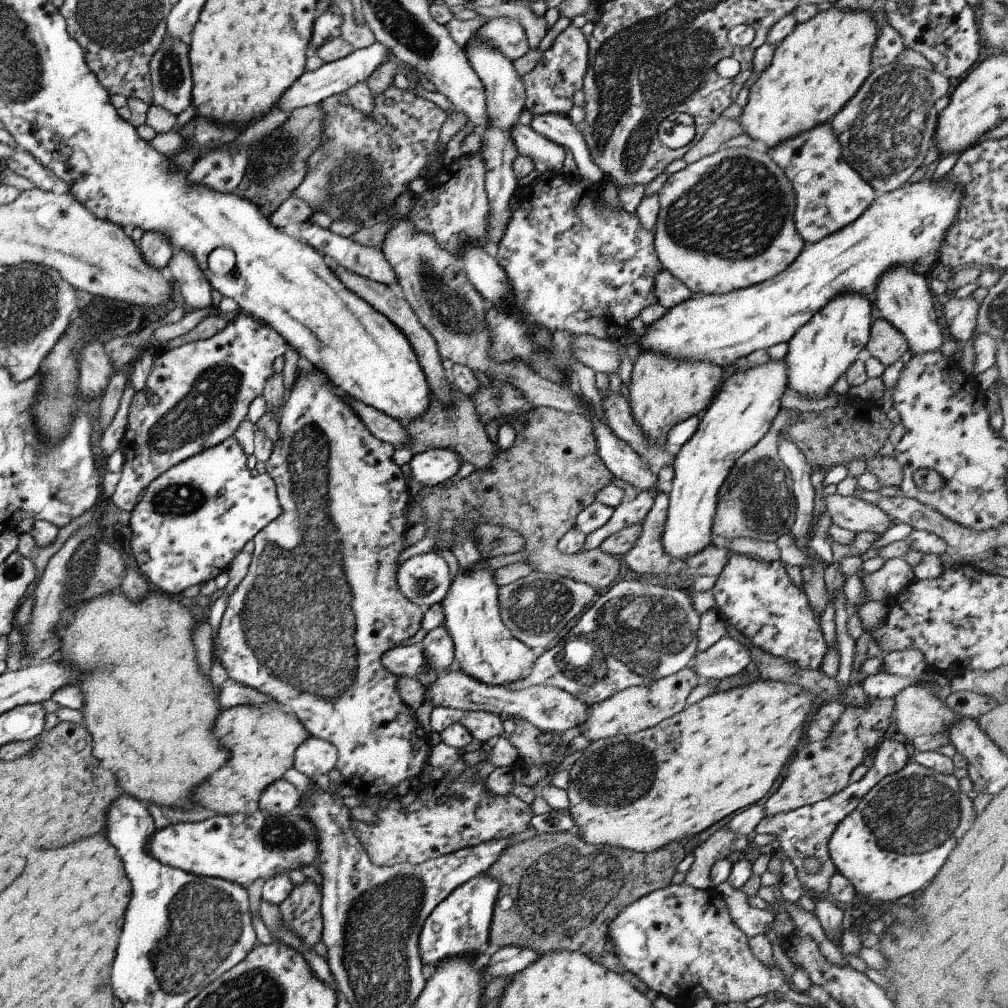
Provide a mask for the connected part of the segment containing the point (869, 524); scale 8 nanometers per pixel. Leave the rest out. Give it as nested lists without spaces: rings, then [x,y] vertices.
[[[835,492],[832,495],[824,495],[824,499],[830,522],[841,528],[854,533],[867,531],[881,535],[892,526],[893,518],[883,512],[883,509],[866,503],[859,497],[841,496]]]

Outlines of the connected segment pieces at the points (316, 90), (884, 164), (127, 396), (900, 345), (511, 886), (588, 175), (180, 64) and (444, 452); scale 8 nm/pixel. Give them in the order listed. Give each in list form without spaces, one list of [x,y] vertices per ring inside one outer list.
[[[375,41],[370,46],[351,51],[346,57],[323,64],[314,71],[304,72],[285,89],[275,106],[269,111],[279,109],[288,115],[291,111],[308,105],[317,105],[329,95],[341,95],[352,84],[364,81],[377,66],[387,61],[387,50],[381,43]]]
[[[893,61],[871,69],[857,92],[830,118],[843,160],[871,186],[875,197],[898,189],[921,166],[938,116],[933,104],[947,92],[949,81],[942,74]]]
[[[125,384],[113,420],[100,435],[101,439],[99,440],[98,448],[100,449],[102,458],[106,460],[110,454],[113,454],[119,448],[120,440],[123,438],[123,433],[125,432],[128,408],[134,392],[133,389],[128,388]]]
[[[877,318],[870,326],[864,346],[869,357],[876,358],[884,367],[895,362],[908,348],[905,337],[884,318]]]
[[[575,827],[558,833],[530,832],[526,837],[513,841],[483,872],[496,879],[500,885],[489,923],[489,948],[514,946],[529,948],[536,953],[550,950],[579,951],[604,969],[629,977],[635,990],[645,995],[648,990],[645,984],[636,977],[635,980],[632,979],[630,972],[621,966],[620,960],[613,953],[603,950],[605,942],[608,941],[606,930],[609,922],[624,906],[655,889],[669,886],[677,863],[681,862],[686,854],[677,841],[648,853],[636,853],[609,845],[585,844],[578,837]]]
[[[559,113],[533,115],[528,125],[541,136],[573,153],[583,179],[587,179],[592,184],[605,177],[590,160],[581,129],[573,125],[568,115]]]
[[[164,34],[160,47],[148,62],[150,70],[150,81],[152,88],[152,104],[156,107],[169,111],[173,116],[185,110],[192,102],[191,89],[192,80],[190,77],[190,64],[188,63],[188,49],[181,39],[168,37]]]
[[[434,448],[412,455],[408,461],[412,477],[422,486],[435,486],[449,481],[463,464],[454,449]]]

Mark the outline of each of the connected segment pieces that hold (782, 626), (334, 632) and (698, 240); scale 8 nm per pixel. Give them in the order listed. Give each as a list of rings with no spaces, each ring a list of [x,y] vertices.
[[[731,555],[712,589],[714,609],[727,625],[744,634],[755,646],[787,659],[799,671],[819,669],[825,642],[802,588],[795,587],[779,560],[765,562],[745,555]]]
[[[307,366],[297,374],[289,396],[280,408],[278,438],[272,444],[269,458],[265,461],[266,473],[276,486],[280,513],[252,538],[254,547],[250,552],[251,560],[247,572],[228,597],[210,651],[211,662],[212,658],[217,659],[231,680],[266,694],[295,715],[308,735],[330,742],[336,748],[334,768],[343,777],[343,782],[357,791],[357,796],[382,797],[401,780],[409,780],[421,775],[423,767],[428,764],[431,752],[427,734],[417,723],[414,712],[405,706],[397,694],[397,677],[380,661],[381,655],[386,650],[395,647],[395,644],[413,636],[419,630],[420,620],[426,613],[425,608],[407,600],[398,591],[395,580],[396,568],[399,566],[395,560],[406,548],[402,538],[410,526],[406,522],[405,512],[411,496],[401,469],[391,459],[394,449],[390,444],[375,438],[361,424],[360,418],[353,414],[353,410],[349,410],[349,406],[345,406],[345,402],[337,396],[335,386],[323,374]]]
[[[743,146],[719,148],[670,174],[658,190],[657,198],[659,208],[653,232],[657,260],[691,293],[723,294],[769,280],[785,270],[802,251],[804,240],[798,236],[792,217],[793,187],[768,151],[758,152]]]

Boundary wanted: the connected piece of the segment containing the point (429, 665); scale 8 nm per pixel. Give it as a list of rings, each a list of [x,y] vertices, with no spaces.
[[[443,626],[430,630],[419,642],[426,660],[427,676],[434,678],[453,666],[453,641]]]

